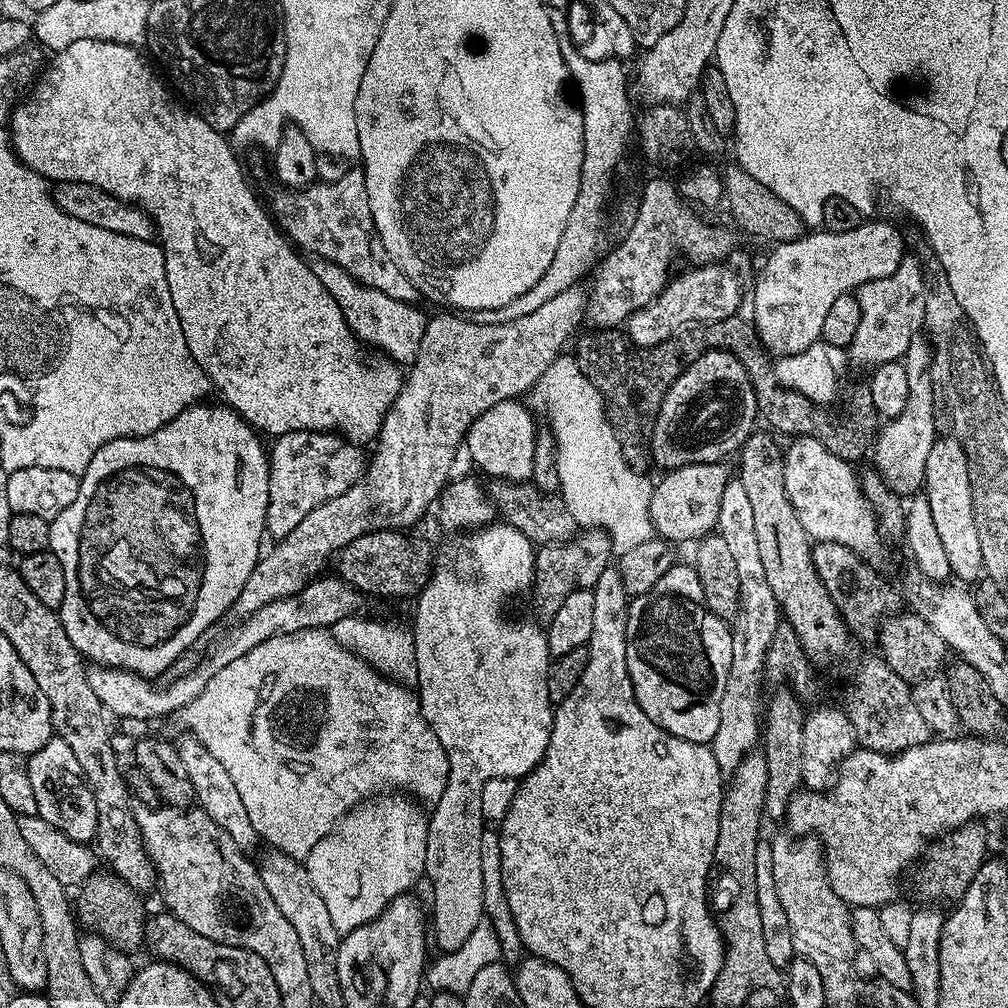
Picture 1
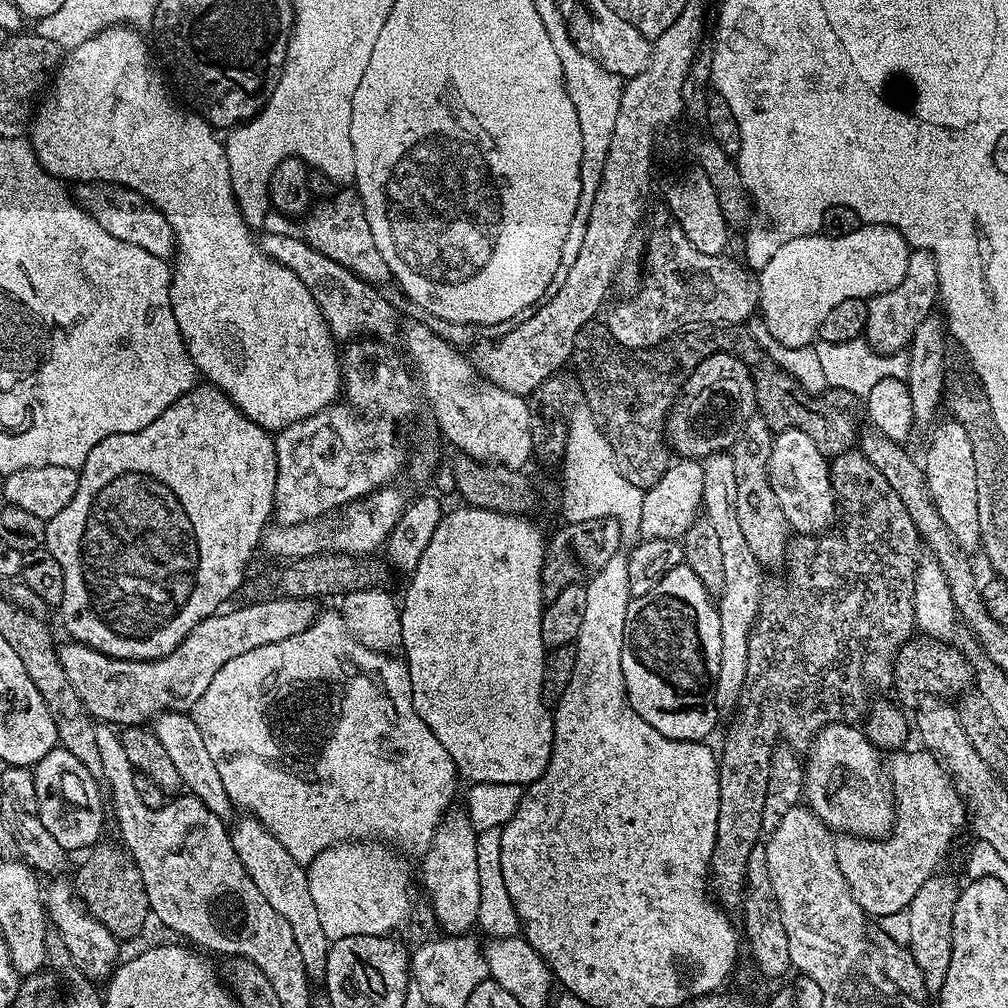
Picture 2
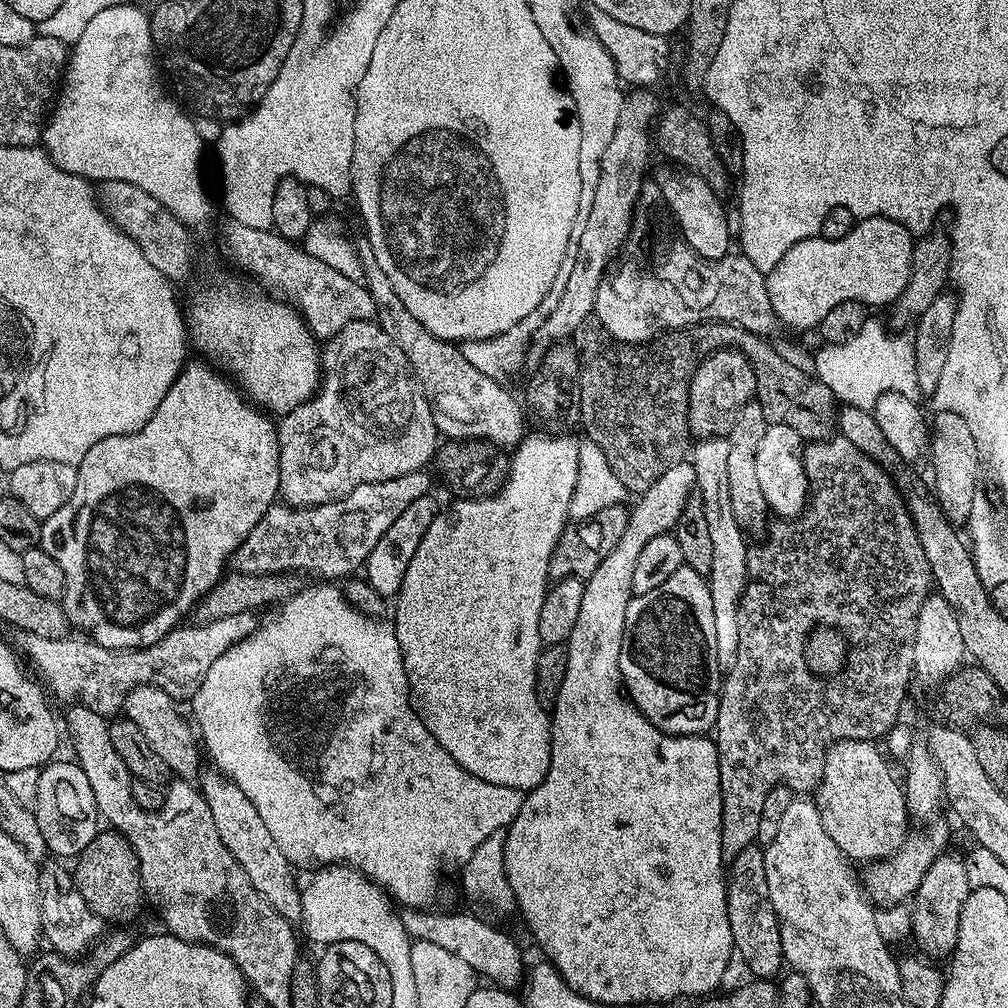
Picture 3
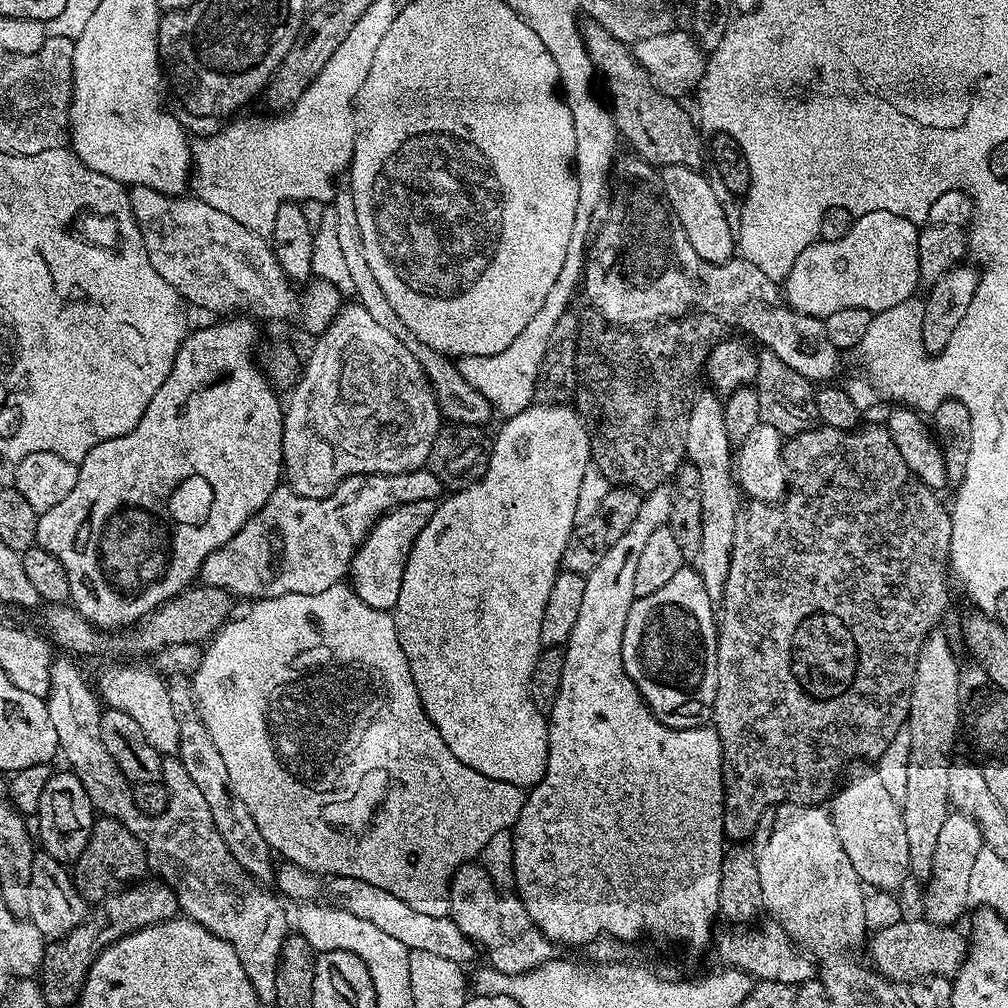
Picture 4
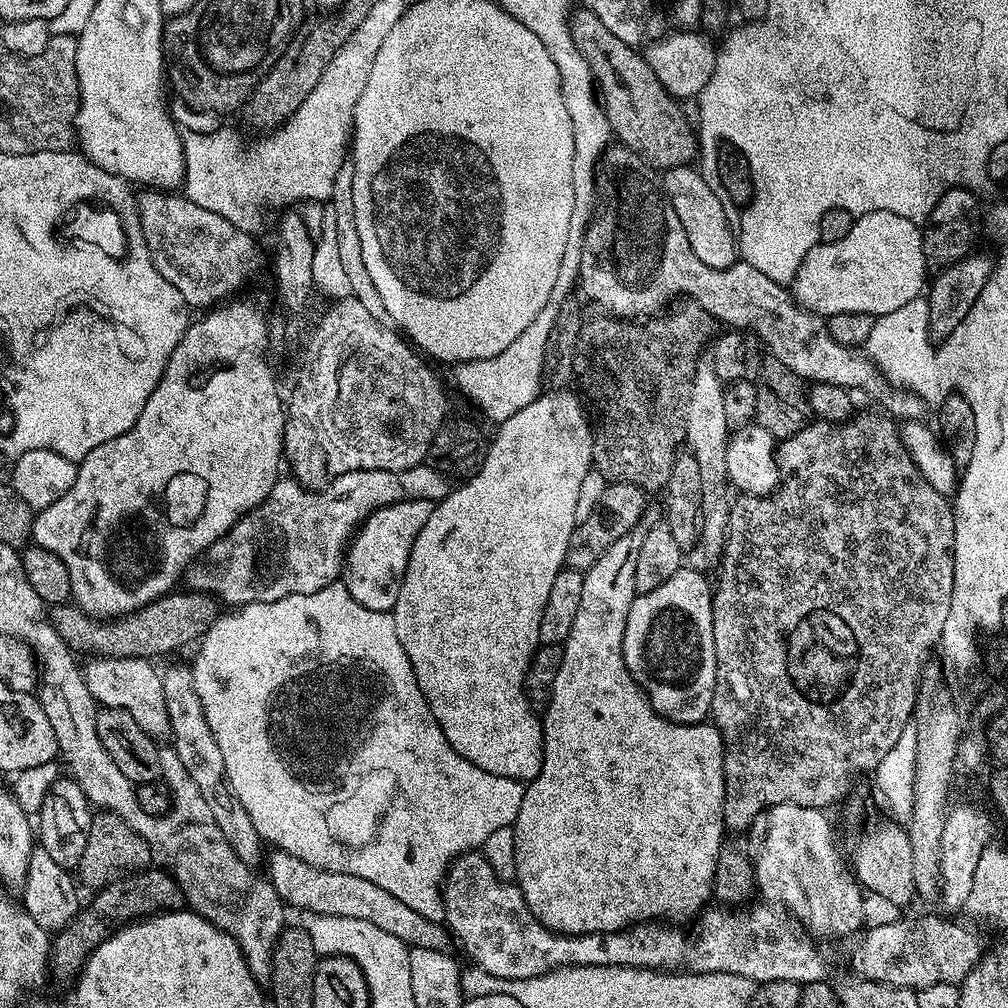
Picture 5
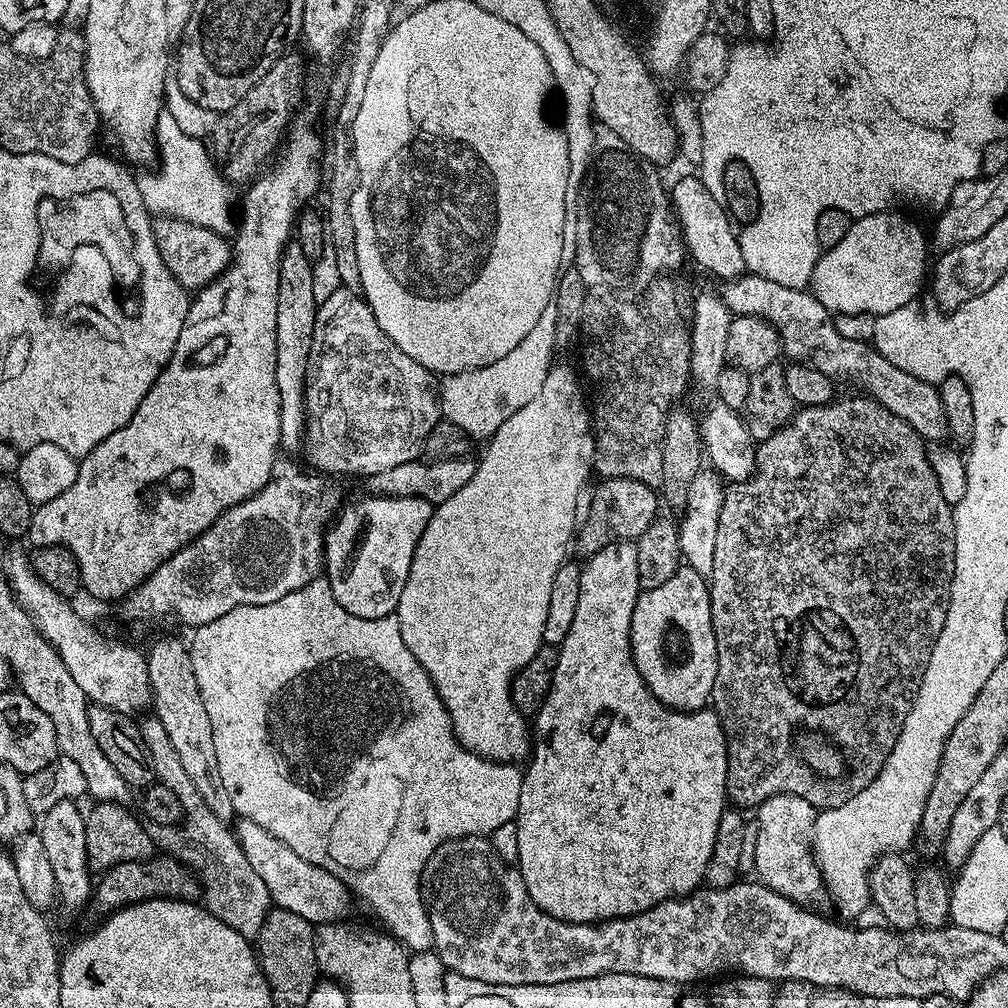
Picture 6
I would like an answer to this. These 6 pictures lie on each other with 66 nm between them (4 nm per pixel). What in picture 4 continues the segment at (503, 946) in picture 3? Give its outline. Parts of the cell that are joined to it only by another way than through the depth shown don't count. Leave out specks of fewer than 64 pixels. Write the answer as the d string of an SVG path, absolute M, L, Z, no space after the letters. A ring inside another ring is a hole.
M333 876L327 882L328 892L333 896L331 899L339 902L345 912L378 926L378 930L390 934L390 938L398 938L398 942L402 942L408 949L426 950L427 953L438 954L461 966L467 965L467 960L471 958L474 951L472 941L466 934L462 934L462 930L458 930L458 926L448 916L421 914L411 906L406 906L402 898L394 898L394 894L378 886L370 886L370 882L362 882L358 878Z

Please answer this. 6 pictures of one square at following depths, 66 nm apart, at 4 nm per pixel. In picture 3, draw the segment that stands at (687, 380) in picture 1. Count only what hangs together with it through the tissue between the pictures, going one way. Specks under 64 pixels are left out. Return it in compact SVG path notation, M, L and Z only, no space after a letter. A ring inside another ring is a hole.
M713 352L698 366L699 376L692 388L692 418L688 430L696 438L724 438L732 428L736 415L756 394L754 370L741 352Z

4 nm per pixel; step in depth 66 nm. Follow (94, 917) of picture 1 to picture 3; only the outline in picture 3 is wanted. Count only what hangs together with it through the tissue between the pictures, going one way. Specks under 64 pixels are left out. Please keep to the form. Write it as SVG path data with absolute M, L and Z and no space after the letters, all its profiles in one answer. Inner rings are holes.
M115 830L97 831L96 836L75 857L74 879L76 889L86 898L86 906L94 910L101 920L111 922L116 926L124 926L140 912L142 904L142 885L140 882L140 863L136 852L132 849L132 842L127 840L121 832Z

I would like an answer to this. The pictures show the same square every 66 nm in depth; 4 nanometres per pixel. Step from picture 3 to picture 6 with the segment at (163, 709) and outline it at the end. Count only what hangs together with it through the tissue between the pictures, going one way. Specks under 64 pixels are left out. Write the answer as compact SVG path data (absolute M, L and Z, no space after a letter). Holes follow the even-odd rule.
M16 552L8 560L6 575L14 589L14 595L21 605L26 609L32 621L36 624L36 629L40 631L50 642L53 650L62 658L66 670L70 670L70 678L78 682L78 687L82 689L82 694L87 696L92 704L101 704L107 708L113 708L119 712L137 714L143 708L147 709L152 703L152 687L150 686L150 674L148 673L148 658L143 651L131 648L128 644L115 644L112 640L107 640L98 629L92 624L87 624L74 609L69 601L60 596L46 582L38 578L38 574L32 568L32 561L27 555Z

